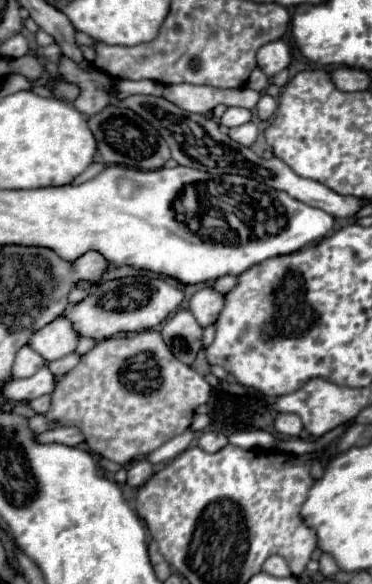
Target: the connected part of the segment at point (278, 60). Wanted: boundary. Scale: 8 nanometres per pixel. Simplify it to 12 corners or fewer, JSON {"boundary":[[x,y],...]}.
{"boundary":[[271,41],[257,53],[257,67],[273,77],[289,65],[289,47]]}

